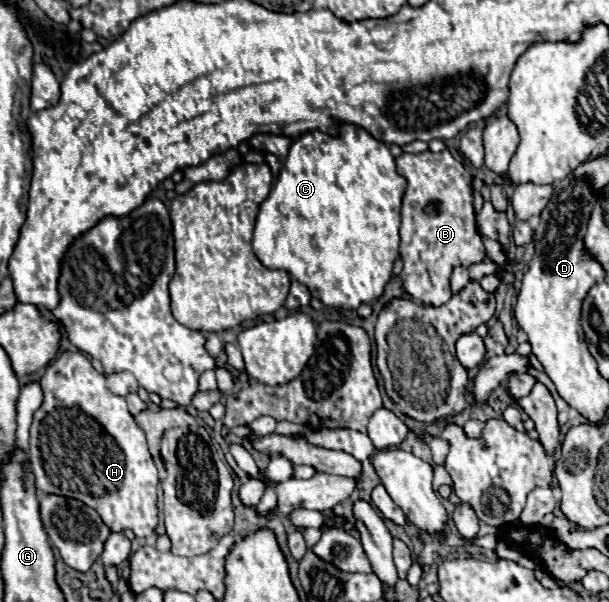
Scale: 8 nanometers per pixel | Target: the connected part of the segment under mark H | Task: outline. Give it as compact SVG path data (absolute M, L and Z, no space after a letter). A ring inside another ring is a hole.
M62 352L56 360L46 366L40 380L44 390L44 402L34 412L30 426L30 470L36 478L36 494L58 494L76 498L86 506L94 508L104 524L112 532L124 528L134 530L136 536L150 536L158 524L158 472L148 452L146 434L128 412L126 400L108 392L104 374L94 370L90 360L82 352Z

